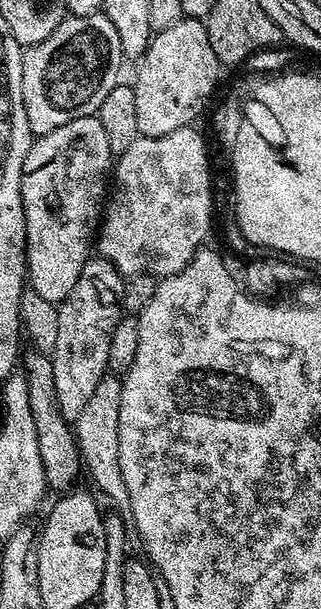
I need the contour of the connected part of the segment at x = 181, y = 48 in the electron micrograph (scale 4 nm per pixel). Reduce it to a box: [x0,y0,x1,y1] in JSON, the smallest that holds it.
[133,18,221,136]

